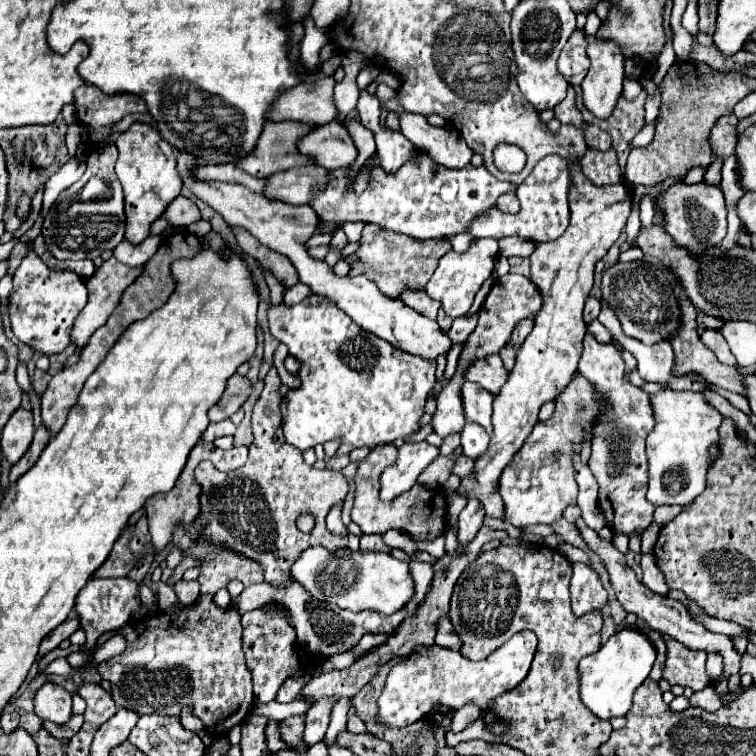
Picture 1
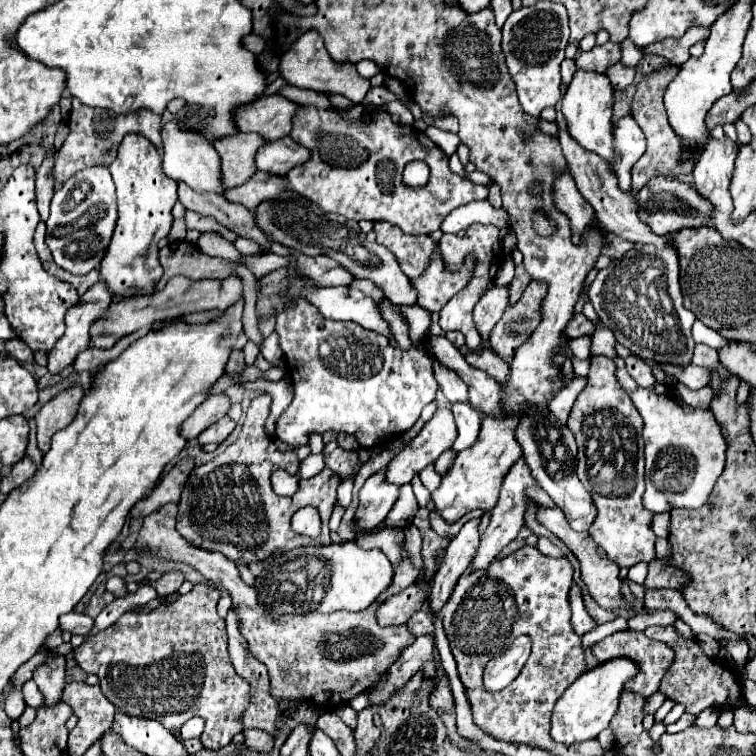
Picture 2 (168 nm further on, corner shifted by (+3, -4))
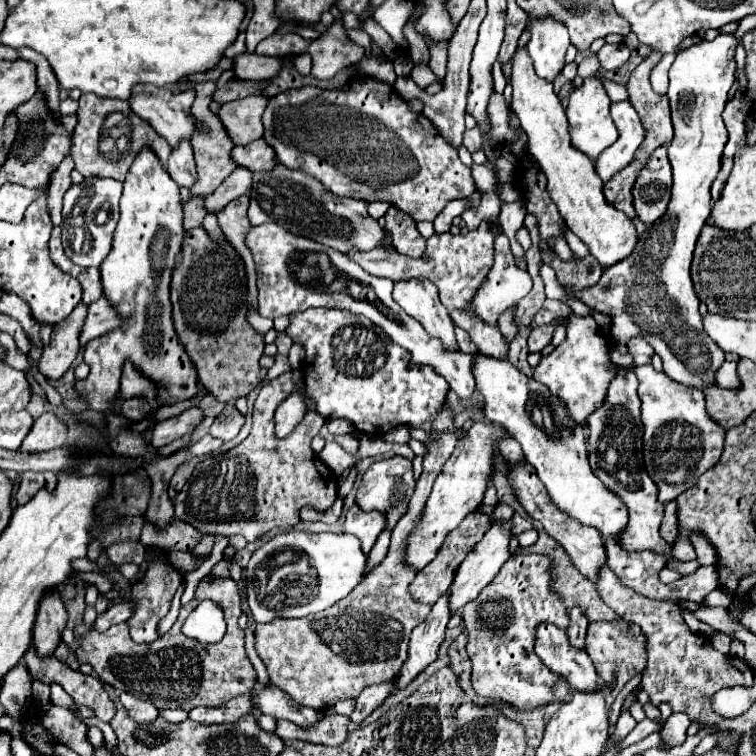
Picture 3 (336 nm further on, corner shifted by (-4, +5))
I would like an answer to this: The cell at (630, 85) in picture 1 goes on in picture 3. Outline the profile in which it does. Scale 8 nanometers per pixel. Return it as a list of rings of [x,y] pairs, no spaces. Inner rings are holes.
[[[619,43],[619,45],[603,45],[603,49],[597,53],[599,57],[599,63],[605,71],[611,71],[611,69],[619,69],[621,65],[627,63],[629,59],[629,49],[625,43]]]

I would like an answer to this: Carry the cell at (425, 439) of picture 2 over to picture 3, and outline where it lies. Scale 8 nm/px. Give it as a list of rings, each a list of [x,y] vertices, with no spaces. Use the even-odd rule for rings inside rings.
[[[393,455],[389,459],[375,461],[367,469],[367,473],[361,477],[361,483],[357,487],[355,505],[363,511],[385,513],[385,529],[393,529],[397,525],[397,521],[407,513],[407,505],[413,495],[413,489],[415,489],[415,477],[413,477],[411,461],[405,457]]]

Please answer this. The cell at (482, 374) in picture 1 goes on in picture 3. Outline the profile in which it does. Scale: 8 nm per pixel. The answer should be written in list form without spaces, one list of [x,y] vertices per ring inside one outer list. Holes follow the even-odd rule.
[[[455,309],[451,311],[451,319],[457,327],[465,329],[471,337],[471,341],[479,347],[479,351],[483,355],[495,357],[495,359],[505,359],[507,355],[507,345],[499,333],[499,329],[495,325],[487,325],[483,323],[473,311],[465,311],[465,309]]]

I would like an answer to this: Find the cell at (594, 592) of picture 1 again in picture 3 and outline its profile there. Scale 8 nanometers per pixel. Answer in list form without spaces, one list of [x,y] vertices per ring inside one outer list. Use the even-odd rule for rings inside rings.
[[[571,609],[569,611],[569,627],[567,627],[567,637],[569,643],[575,649],[583,649],[585,647],[585,633],[587,633],[587,617],[581,613],[581,609]]]

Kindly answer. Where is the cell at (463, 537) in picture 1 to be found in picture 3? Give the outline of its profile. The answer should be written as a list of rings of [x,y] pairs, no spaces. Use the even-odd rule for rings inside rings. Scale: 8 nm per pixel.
[[[445,593],[431,607],[427,621],[423,621],[421,625],[417,625],[413,629],[407,659],[395,677],[395,689],[391,693],[407,687],[429,663],[433,663],[437,659],[439,647],[445,639],[447,623],[449,623],[449,613],[447,613],[447,593]]]

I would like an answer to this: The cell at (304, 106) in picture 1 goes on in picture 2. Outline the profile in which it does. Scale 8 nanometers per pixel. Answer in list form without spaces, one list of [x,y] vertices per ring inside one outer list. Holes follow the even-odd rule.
[[[282,94],[262,96],[236,112],[236,124],[242,132],[258,132],[268,140],[284,138],[292,130],[298,104]]]

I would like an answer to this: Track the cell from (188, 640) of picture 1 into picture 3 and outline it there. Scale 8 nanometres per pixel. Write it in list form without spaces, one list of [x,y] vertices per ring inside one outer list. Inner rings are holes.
[[[203,579],[195,591],[193,601],[181,607],[175,625],[161,639],[149,645],[133,643],[127,623],[119,623],[109,627],[107,631],[91,629],[81,637],[79,649],[75,649],[73,653],[79,663],[89,663],[103,683],[109,683],[119,693],[127,691],[139,699],[149,699],[157,709],[181,707],[185,711],[191,711],[199,705],[219,707],[231,697],[249,693],[257,683],[255,669],[245,653],[245,633],[237,625],[241,617],[239,603],[241,599],[237,593],[237,583],[233,579]],[[207,597],[211,597],[211,601],[215,601],[217,605],[223,605],[223,611],[227,613],[227,633],[217,645],[199,645],[199,641],[191,641],[181,633],[181,625],[187,615],[199,601]]]

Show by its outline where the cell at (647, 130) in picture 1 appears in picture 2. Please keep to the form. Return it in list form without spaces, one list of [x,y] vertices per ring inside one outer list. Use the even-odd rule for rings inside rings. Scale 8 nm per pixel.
[[[576,70],[568,92],[562,96],[562,114],[566,118],[570,134],[584,146],[606,160],[615,160],[618,154],[614,151],[614,136],[612,136],[612,117],[614,108],[614,88],[610,78],[604,72],[594,70]]]

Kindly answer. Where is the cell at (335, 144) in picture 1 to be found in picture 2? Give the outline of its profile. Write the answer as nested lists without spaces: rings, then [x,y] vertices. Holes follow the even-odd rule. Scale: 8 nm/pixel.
[[[284,136],[280,140],[272,140],[256,154],[256,166],[260,172],[270,172],[278,176],[286,176],[294,166],[308,162],[310,150],[298,144],[294,138]]]

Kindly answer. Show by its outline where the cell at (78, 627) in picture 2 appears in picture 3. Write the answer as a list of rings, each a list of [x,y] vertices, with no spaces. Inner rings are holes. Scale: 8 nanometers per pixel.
[[[117,603],[117,605],[109,607],[103,615],[97,617],[95,629],[109,629],[115,623],[125,623],[131,619],[131,615],[133,615],[131,603]]]

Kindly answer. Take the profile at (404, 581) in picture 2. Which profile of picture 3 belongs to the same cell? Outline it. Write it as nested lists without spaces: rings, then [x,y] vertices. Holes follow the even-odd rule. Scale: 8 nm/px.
[[[447,399],[427,435],[429,441],[425,443],[427,451],[423,455],[423,473],[417,481],[407,513],[391,533],[389,553],[383,563],[377,565],[367,579],[351,591],[351,595],[335,603],[331,609],[303,619],[271,621],[267,625],[257,625],[255,629],[257,651],[267,667],[271,683],[279,685],[279,689],[289,693],[303,707],[325,711],[337,701],[355,699],[369,685],[385,683],[395,677],[399,665],[407,659],[407,641],[411,631],[415,625],[423,623],[431,611],[429,605],[411,599],[409,585],[415,579],[415,571],[405,565],[401,551],[403,541],[407,539],[407,529],[411,529],[411,521],[419,517],[419,509],[423,509],[439,469],[453,453],[459,439]]]

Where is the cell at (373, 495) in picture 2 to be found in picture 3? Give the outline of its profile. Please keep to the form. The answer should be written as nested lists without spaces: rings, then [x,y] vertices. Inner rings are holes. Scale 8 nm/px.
[[[355,507],[347,511],[343,533],[355,535],[361,541],[361,549],[365,555],[371,551],[381,531],[383,531],[383,517],[379,517],[379,513],[363,513],[361,509]]]

